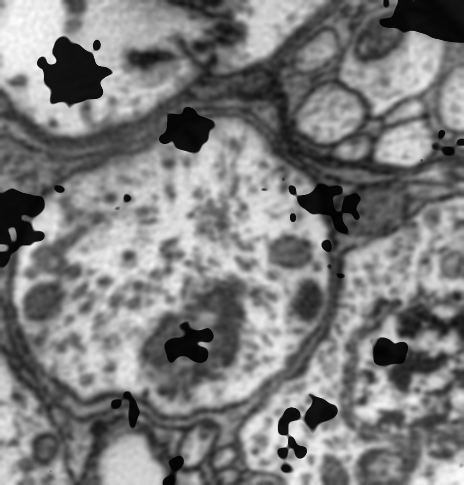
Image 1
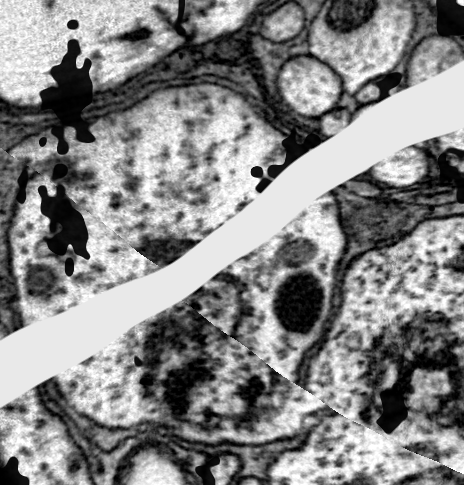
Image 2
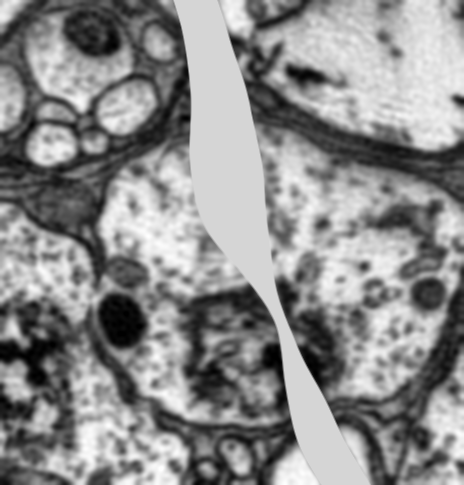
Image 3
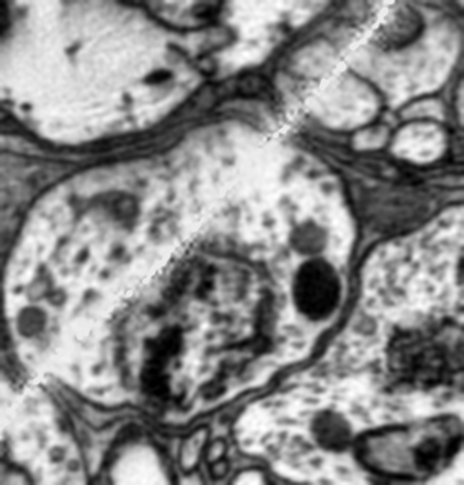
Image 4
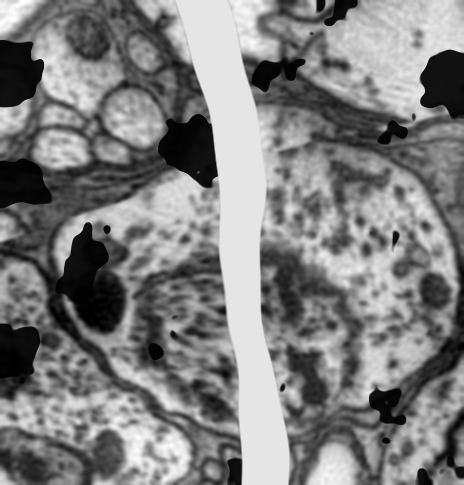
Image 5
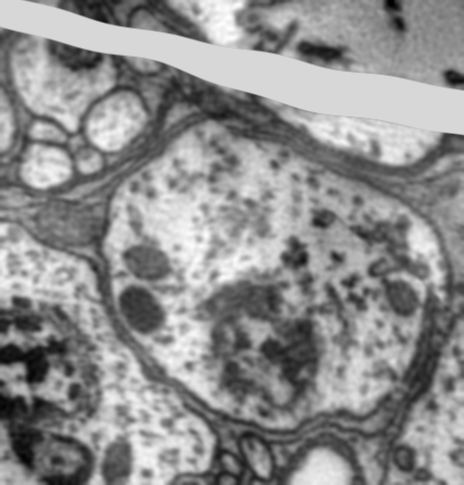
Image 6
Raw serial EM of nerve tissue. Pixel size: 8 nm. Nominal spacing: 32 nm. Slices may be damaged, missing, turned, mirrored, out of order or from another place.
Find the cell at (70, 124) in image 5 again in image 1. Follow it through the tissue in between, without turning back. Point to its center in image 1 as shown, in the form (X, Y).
(413, 108)

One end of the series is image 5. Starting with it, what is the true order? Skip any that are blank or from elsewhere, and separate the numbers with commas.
5, 4, 2, 3, 6, 1

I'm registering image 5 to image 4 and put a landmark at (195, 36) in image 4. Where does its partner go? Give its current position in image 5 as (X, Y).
(297, 25)

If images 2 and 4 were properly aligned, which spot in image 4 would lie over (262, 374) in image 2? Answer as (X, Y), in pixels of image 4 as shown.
(240, 332)

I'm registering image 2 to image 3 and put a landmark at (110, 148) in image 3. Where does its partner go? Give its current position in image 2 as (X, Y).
(316, 128)

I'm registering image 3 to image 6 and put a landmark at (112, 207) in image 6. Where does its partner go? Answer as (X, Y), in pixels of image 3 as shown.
(112, 187)

